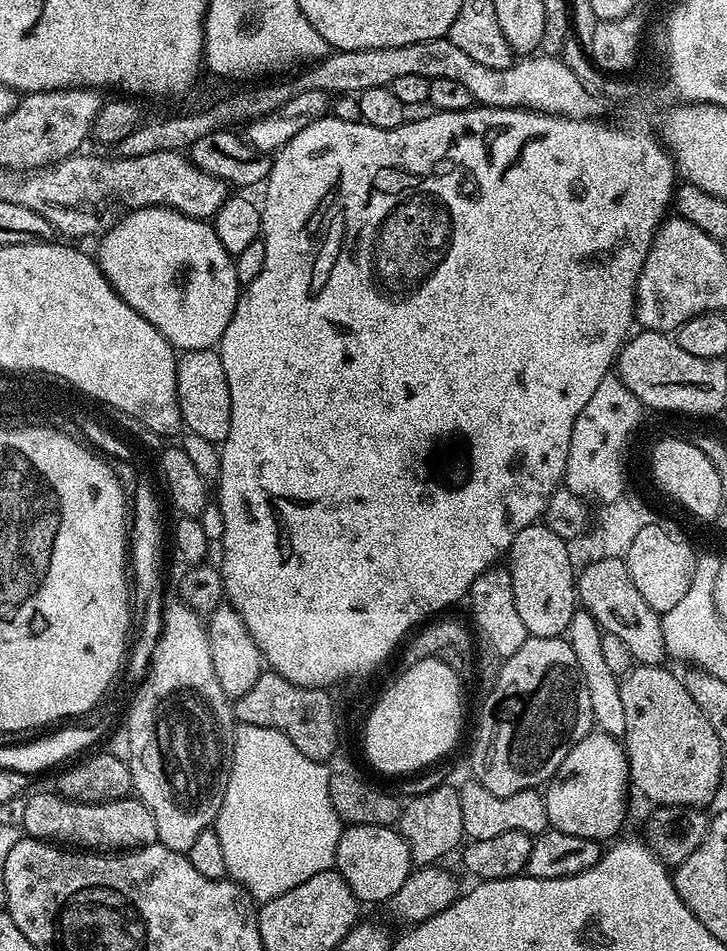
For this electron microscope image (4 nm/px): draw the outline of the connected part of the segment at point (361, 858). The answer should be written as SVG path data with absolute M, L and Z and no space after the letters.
M349 824L340 833L334 868L340 873L346 886L350 886L357 901L364 903L365 900L368 904L376 904L379 900L391 901L393 894L402 886L402 882L406 882L413 867L412 855L395 827L387 824Z

